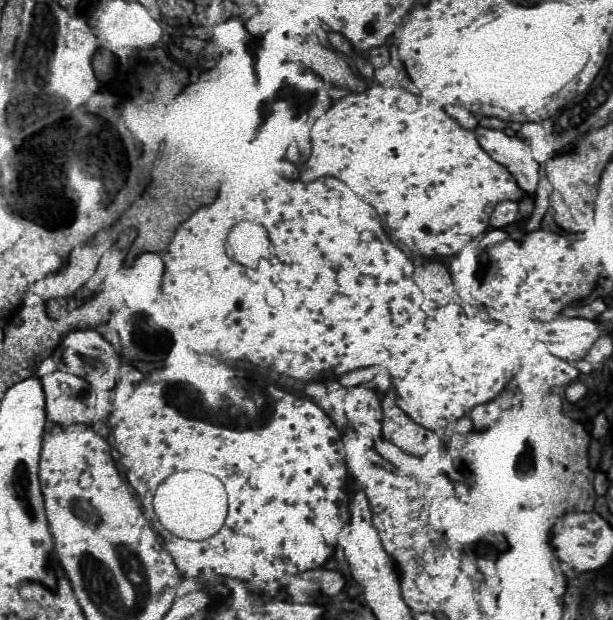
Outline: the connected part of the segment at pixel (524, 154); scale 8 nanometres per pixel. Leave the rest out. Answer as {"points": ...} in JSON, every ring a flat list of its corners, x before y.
{"points":[[476,128,476,136,480,146,506,170,510,170,512,178,518,182,518,186,534,198,536,184,538,184,538,162,532,156,530,146,518,138,518,136,508,136,502,130,490,130,490,128]]}

